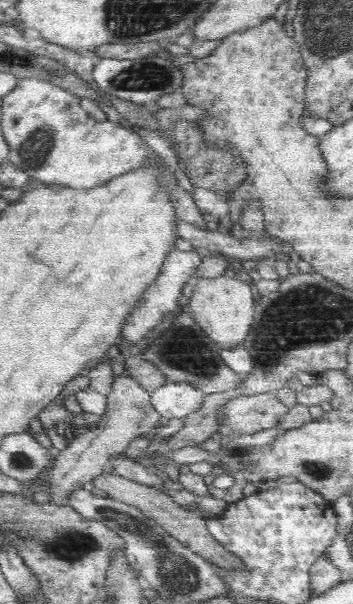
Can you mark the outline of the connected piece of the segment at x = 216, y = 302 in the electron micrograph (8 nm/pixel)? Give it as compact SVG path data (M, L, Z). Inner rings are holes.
M228 277L199 278L194 286L192 297L188 302L191 315L203 332L215 341L221 349L232 349L245 340L254 321L254 310L257 303L253 292L243 280Z

